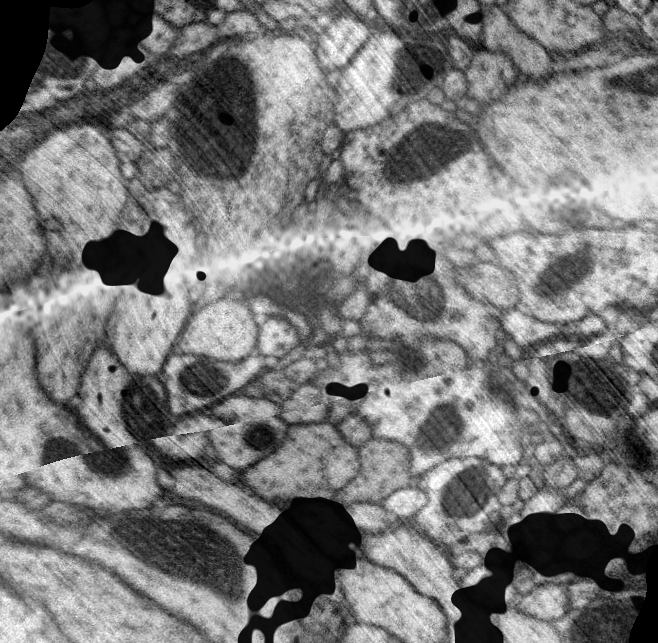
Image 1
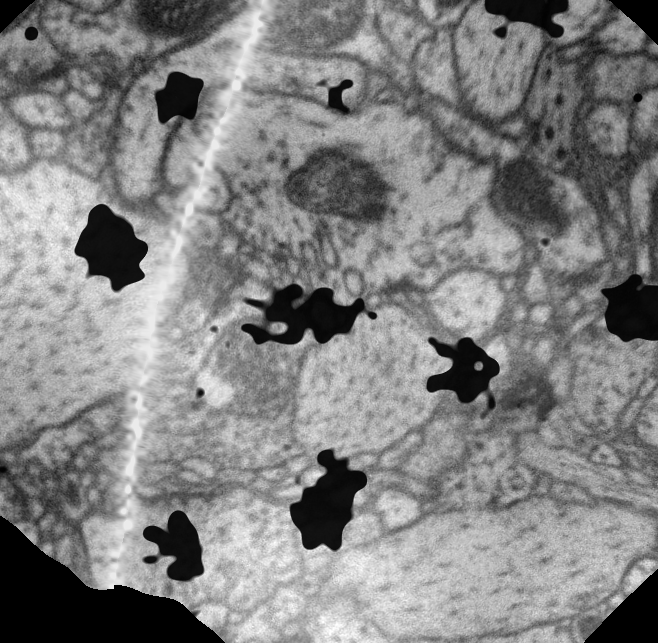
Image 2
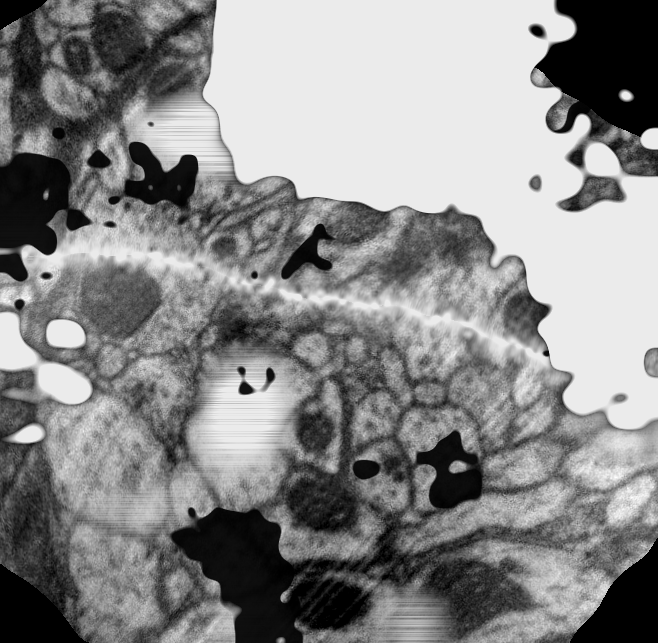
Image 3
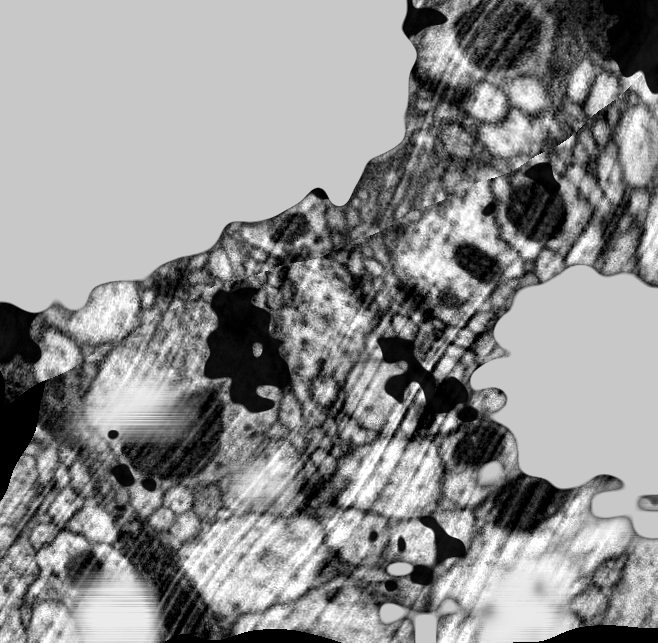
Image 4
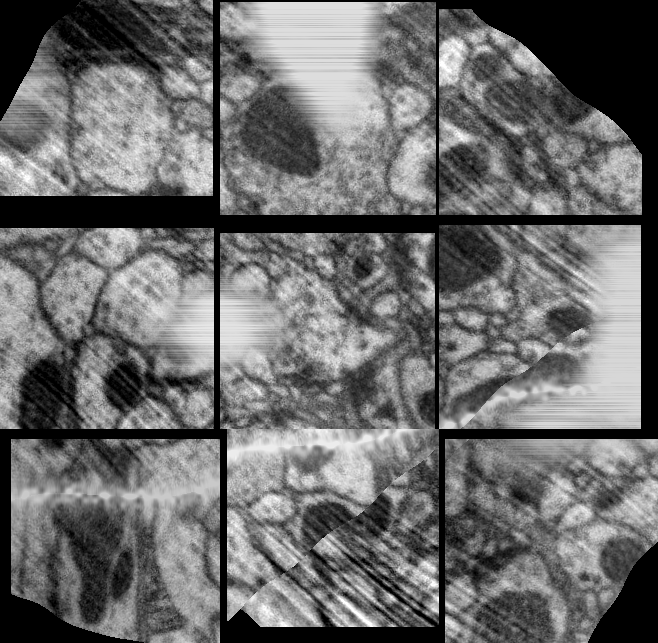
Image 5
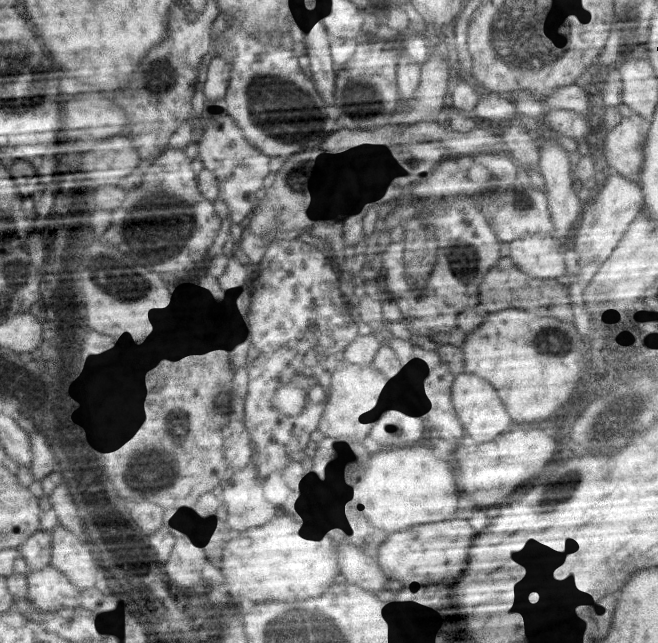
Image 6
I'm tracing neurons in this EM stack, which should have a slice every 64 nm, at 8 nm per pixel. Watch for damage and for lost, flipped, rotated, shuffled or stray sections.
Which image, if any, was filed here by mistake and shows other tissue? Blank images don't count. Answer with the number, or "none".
2

